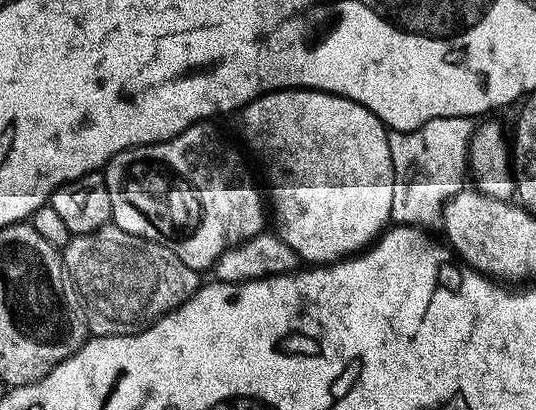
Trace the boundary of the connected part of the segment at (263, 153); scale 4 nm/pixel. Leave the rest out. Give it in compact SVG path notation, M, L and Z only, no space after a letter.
M287 88L279 92L268 92L265 96L260 96L257 100L252 100L250 104L246 104L244 108L240 109L239 117L241 116L241 132L245 135L245 140L249 143L249 148L262 160L263 163L269 167L269 192L267 188L267 200L271 205L271 220L277 223L275 227L275 234L279 238L283 238L283 242L287 242L287 246L291 246L291 250L295 250L295 254L302 261L308 262L313 266L320 266L323 264L332 264L335 260L343 260L350 256L356 256L358 252L365 251L386 228L390 227L391 224L391 194L393 193L393 163L391 162L391 146L389 145L389 132L385 127L385 123L381 121L376 114L371 110L367 110L359 102L354 100L348 100L342 96L336 96L330 92L315 92L311 88Z

